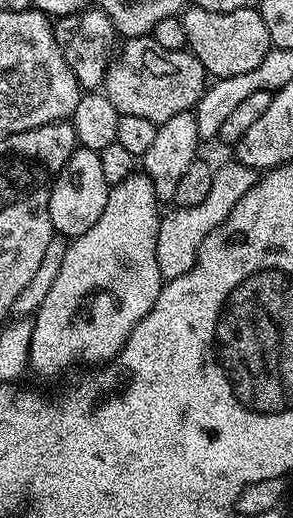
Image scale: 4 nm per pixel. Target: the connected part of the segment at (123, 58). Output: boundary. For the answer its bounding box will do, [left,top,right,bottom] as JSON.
[102,38,209,125]

